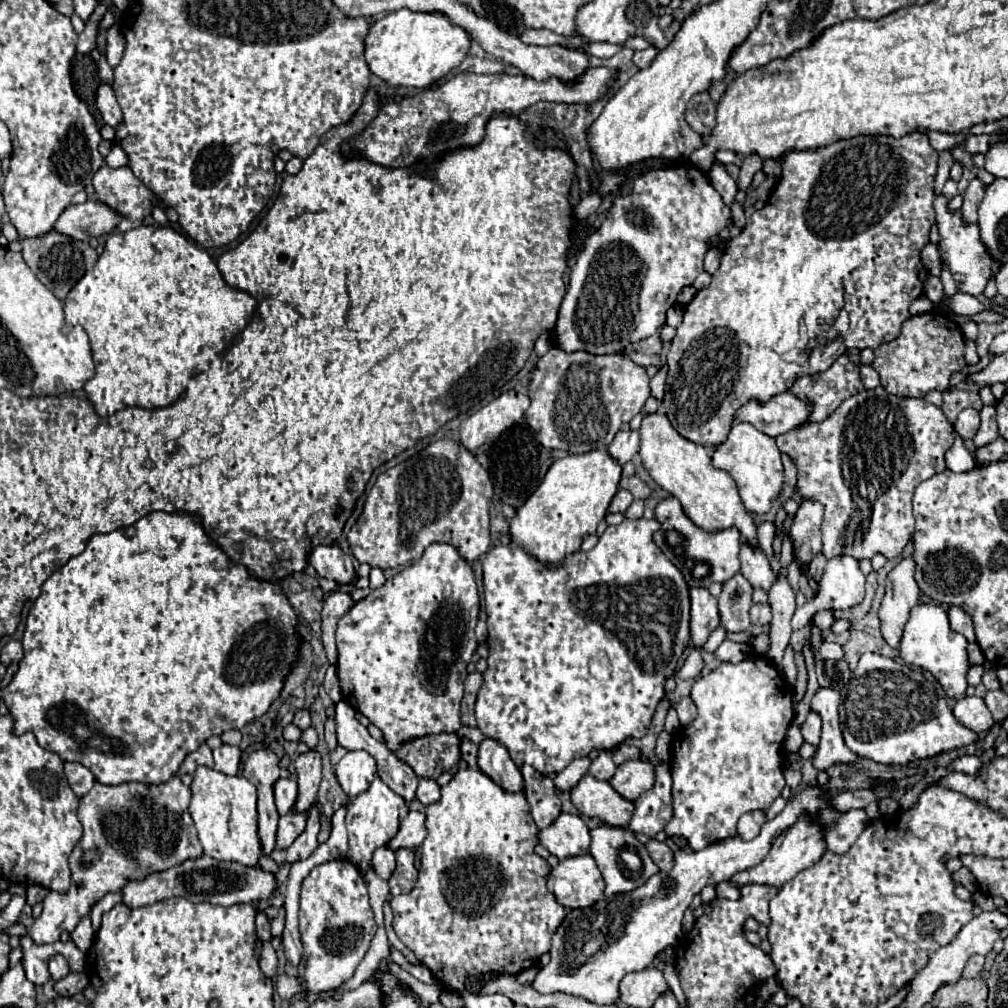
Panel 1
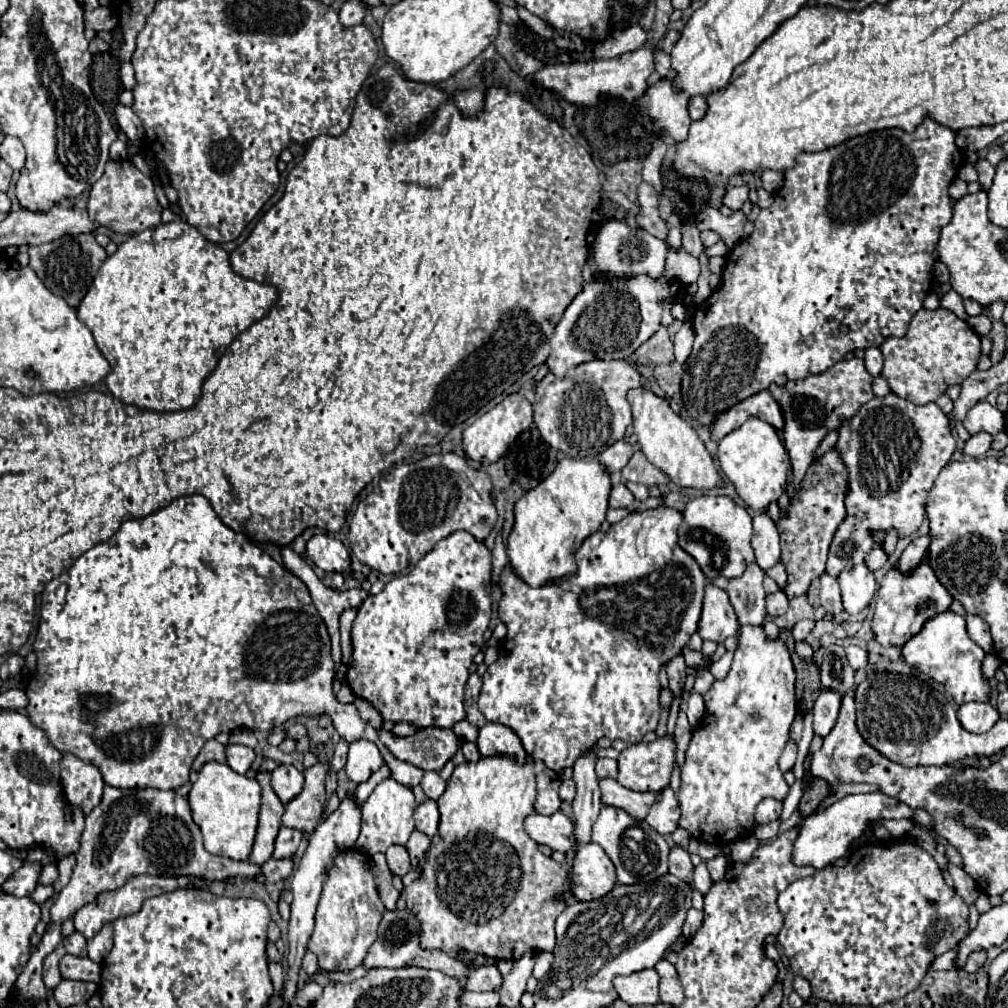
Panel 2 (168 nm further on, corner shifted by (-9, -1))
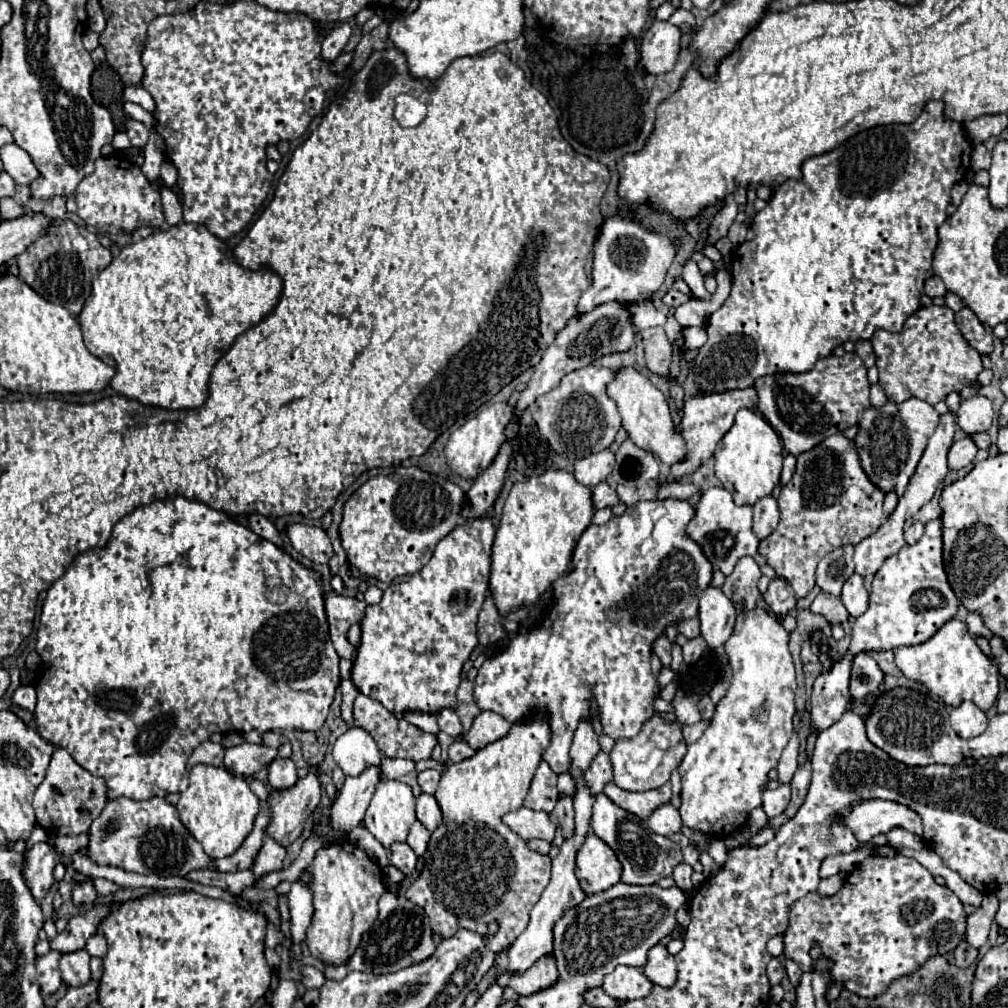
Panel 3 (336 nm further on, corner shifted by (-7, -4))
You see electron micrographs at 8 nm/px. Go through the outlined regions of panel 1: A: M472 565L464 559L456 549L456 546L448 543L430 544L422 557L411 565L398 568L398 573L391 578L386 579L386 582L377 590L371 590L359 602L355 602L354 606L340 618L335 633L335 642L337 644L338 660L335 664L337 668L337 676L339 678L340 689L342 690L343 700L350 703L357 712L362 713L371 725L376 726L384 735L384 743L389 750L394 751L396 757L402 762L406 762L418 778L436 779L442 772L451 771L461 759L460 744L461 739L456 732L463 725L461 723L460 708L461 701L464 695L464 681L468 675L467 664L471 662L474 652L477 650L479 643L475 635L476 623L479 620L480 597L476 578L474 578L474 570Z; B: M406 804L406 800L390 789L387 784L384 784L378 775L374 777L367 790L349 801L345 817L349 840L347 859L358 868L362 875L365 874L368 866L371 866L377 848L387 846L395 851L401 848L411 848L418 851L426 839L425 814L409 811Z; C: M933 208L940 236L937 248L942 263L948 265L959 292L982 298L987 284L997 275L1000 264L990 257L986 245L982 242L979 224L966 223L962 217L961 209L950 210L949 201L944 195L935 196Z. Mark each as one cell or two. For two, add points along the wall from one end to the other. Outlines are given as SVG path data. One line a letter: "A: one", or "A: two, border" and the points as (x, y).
A: two, border (454, 733), (440, 732), (420, 735), (404, 741), (394, 751)
B: two, border (408, 810), (401, 820), (396, 833), (387, 845)
C: one

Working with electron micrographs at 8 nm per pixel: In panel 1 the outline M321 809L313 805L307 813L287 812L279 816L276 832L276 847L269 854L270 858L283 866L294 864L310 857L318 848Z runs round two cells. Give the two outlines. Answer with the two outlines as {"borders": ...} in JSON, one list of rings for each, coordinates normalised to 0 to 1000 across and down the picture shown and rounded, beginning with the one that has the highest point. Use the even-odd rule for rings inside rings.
{"borders":[[[[314,798],[311,799],[305,806],[305,814],[303,823],[294,830],[294,833],[290,835],[287,841],[273,842],[267,847],[268,851],[281,859],[281,857],[292,857],[293,855],[299,855],[308,850],[312,843],[315,841],[315,826],[317,824],[317,812],[318,803]]],[[[285,806],[283,810],[277,810],[274,825],[273,842],[287,841],[294,830],[303,823],[305,807]]]]}

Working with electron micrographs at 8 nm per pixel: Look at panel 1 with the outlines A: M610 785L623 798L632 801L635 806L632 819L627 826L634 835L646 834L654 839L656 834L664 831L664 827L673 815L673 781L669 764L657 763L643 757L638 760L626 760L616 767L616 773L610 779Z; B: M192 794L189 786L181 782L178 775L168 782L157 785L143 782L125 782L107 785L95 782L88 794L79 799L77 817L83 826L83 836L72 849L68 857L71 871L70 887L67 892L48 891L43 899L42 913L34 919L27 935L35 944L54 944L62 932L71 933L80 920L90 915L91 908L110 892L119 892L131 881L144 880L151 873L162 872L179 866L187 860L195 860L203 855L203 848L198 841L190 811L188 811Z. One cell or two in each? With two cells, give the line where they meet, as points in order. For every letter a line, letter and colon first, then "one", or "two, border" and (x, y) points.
A: two, border (656, 762), (653, 784), (632, 802)
B: one

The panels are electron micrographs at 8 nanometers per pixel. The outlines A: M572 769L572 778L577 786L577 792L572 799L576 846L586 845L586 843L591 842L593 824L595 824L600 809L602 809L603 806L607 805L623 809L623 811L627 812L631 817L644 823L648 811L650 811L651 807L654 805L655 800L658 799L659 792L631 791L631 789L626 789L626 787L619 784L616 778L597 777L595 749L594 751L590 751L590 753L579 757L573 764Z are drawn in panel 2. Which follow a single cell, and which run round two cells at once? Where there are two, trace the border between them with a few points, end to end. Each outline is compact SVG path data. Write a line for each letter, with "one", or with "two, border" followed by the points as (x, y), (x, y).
A: two, border (599, 777), (597, 784), (600, 790), (600, 801), (604, 805)

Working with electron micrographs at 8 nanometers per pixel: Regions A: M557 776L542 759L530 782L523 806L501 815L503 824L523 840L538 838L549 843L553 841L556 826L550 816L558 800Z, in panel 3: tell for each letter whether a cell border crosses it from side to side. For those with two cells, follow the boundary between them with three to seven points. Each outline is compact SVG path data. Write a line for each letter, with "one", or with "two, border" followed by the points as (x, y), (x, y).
A: two, border (523, 806), (546, 811), (550, 814)

